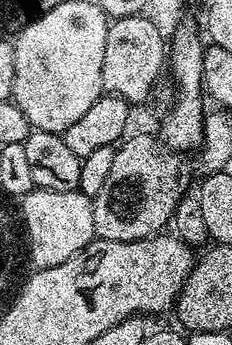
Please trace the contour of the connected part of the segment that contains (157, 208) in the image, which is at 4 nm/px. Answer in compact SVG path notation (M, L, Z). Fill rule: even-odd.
M140 133L137 137L125 136L116 145L110 175L106 175L106 183L92 198L94 231L99 240L141 241L156 236L160 221L171 222L174 207L182 196L180 187L188 165L179 152L169 151L153 141Z

